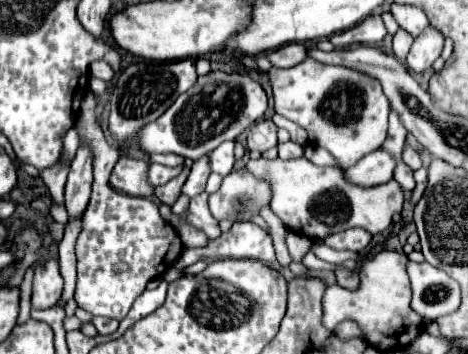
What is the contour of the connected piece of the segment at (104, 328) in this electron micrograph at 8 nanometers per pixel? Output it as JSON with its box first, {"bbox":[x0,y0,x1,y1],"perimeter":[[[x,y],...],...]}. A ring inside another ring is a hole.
{"bbox":[91,317,119,335],"perimeter":[[[95,317],[91,323],[97,327],[97,331],[99,331],[101,335],[111,335],[111,333],[115,333],[117,327],[119,327],[119,323],[117,323],[115,319],[107,319],[107,317]]]}

